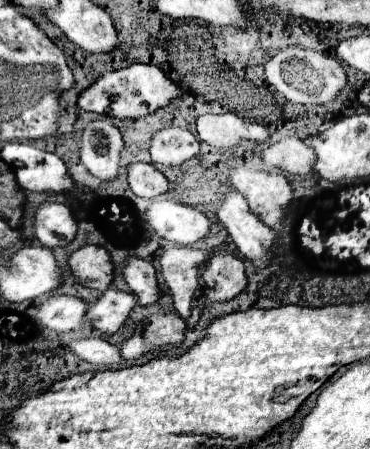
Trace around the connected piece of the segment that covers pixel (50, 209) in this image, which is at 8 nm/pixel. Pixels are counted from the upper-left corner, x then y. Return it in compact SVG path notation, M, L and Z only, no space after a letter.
M41 203L35 211L33 235L45 247L63 247L73 241L77 223L61 203Z

